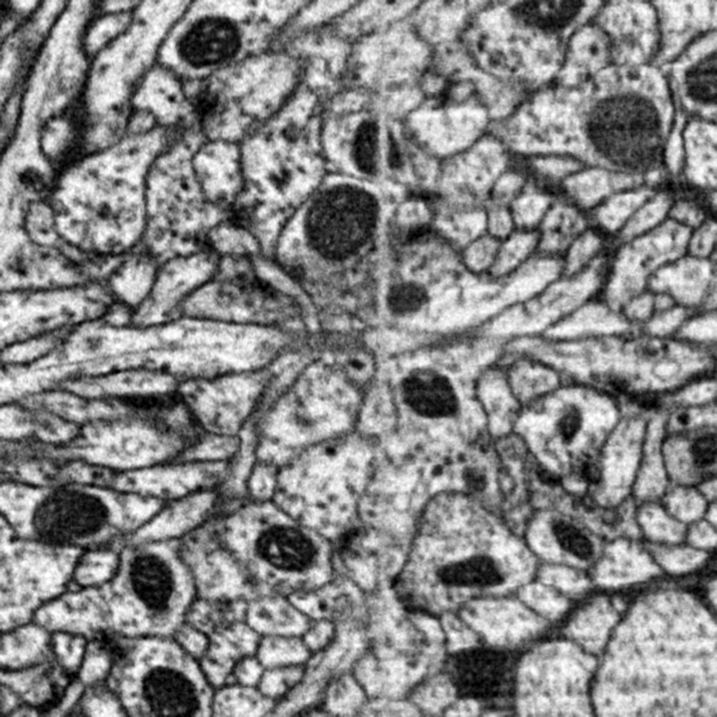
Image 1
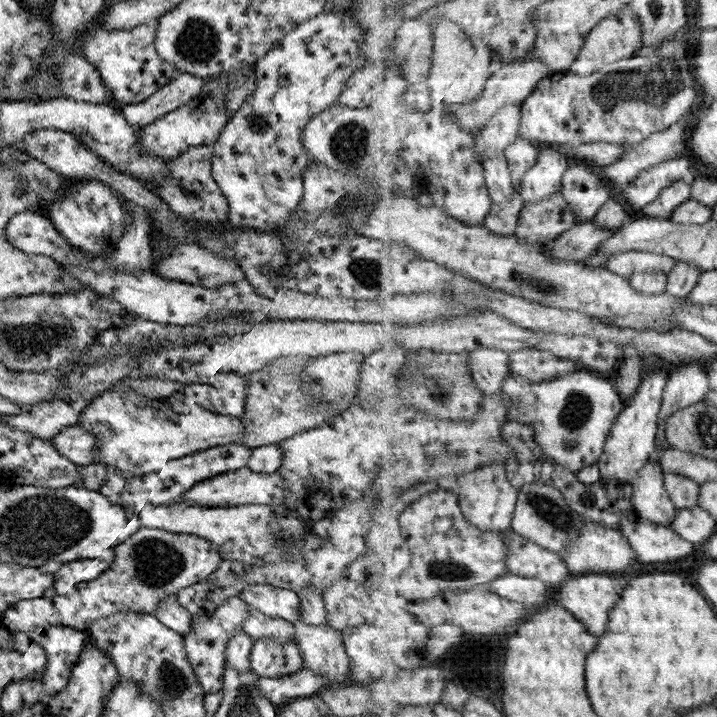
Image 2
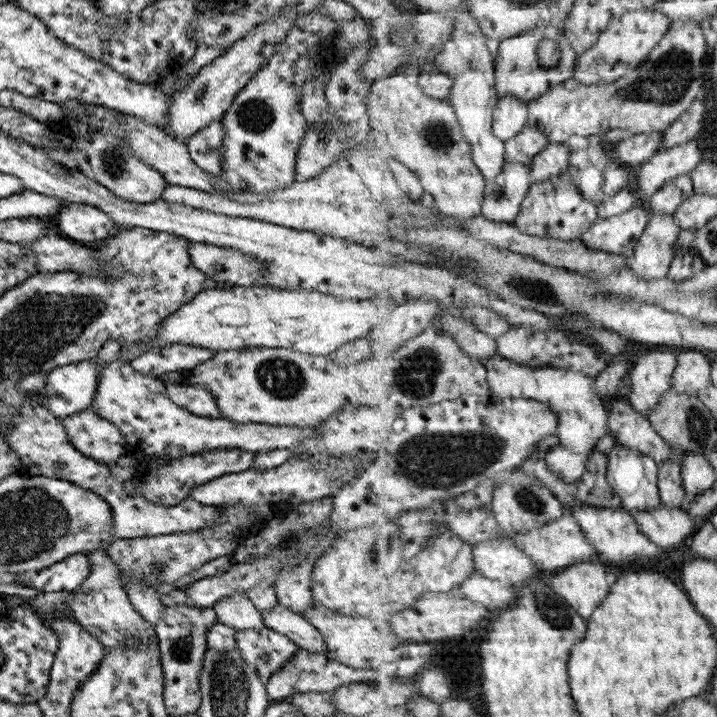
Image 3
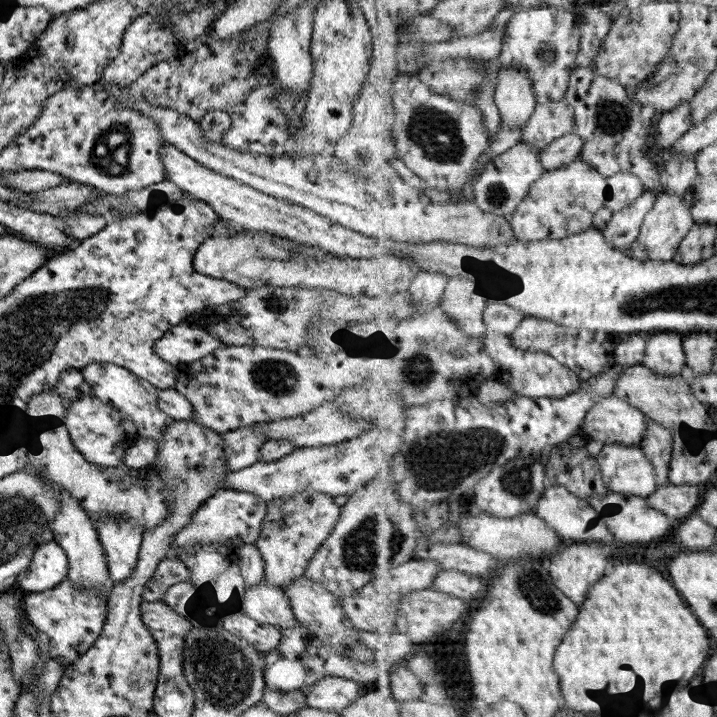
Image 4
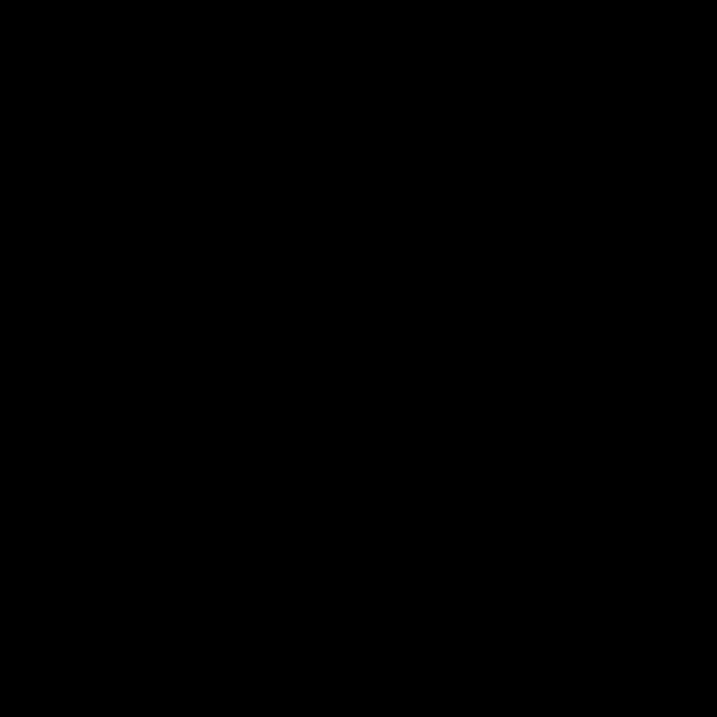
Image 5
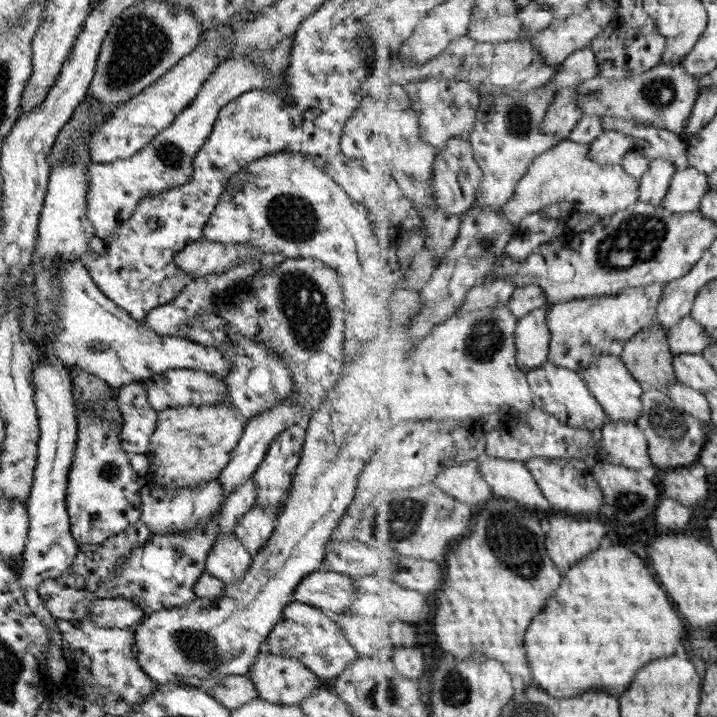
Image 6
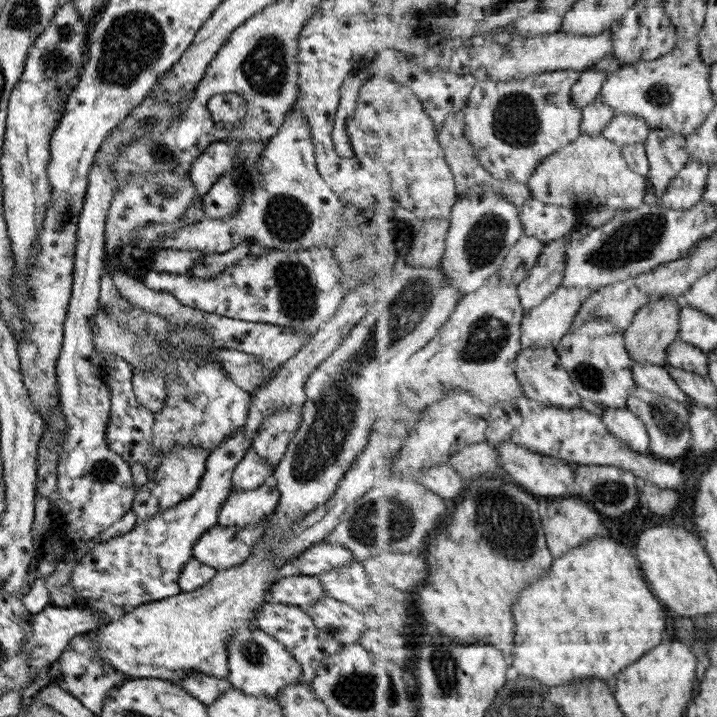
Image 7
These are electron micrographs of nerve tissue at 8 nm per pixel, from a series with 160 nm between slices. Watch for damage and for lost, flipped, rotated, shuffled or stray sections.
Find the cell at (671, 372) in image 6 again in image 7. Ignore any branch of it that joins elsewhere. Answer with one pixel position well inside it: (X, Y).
(656, 327)

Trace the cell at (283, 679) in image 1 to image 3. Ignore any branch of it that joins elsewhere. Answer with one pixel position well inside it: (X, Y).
(266, 651)

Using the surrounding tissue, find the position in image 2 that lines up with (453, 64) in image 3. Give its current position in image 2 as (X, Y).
(448, 70)

